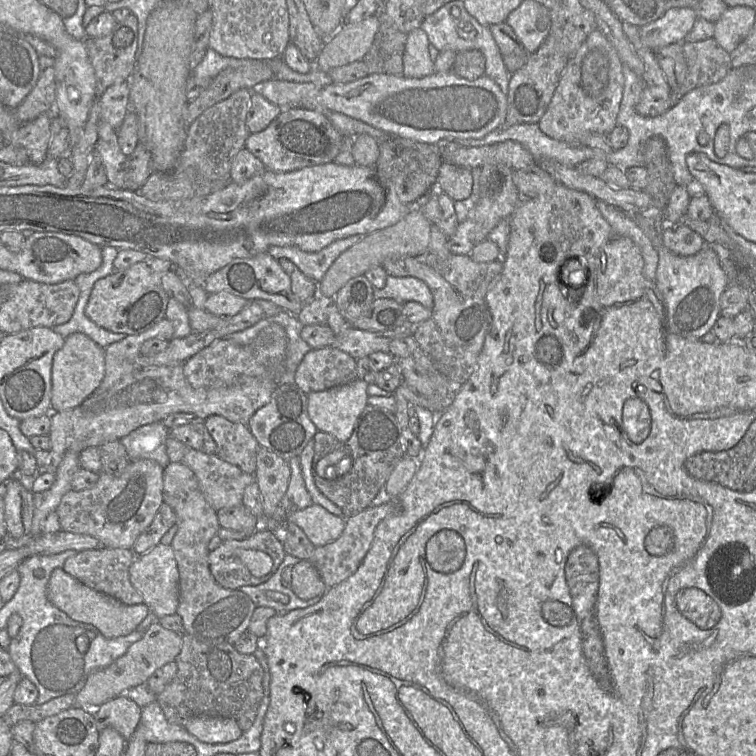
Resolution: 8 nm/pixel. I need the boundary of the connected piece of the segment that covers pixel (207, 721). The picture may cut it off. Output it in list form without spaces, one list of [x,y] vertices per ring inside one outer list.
[[[194,716],[187,718],[183,726],[198,740],[211,744],[234,741],[243,732],[233,718]]]

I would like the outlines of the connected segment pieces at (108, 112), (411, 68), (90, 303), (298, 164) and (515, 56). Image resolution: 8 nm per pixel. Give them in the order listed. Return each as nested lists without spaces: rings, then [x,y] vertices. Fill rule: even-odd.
[[[129,81],[116,83],[100,96],[100,119],[118,132],[129,108]]]
[[[417,28],[408,33],[403,55],[403,76],[423,78],[435,73],[435,64],[430,58],[427,34]]]
[[[148,257],[124,270],[113,271],[105,278],[99,279],[93,286],[85,307],[86,316],[98,326],[115,333],[138,335],[154,327],[166,316],[169,296],[162,287],[161,279],[174,265],[165,259]]]
[[[303,107],[283,108],[264,130],[249,134],[245,148],[273,172],[291,172],[308,166],[333,162],[344,136],[331,124],[325,112]]]
[[[502,22],[491,25],[490,30],[508,72],[512,74],[519,70],[526,63],[530,54],[525,51],[512,28]]]

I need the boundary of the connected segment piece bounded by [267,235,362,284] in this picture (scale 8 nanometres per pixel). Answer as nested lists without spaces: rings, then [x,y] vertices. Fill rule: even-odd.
[[[354,235],[336,240],[317,252],[305,252],[294,246],[271,246],[267,252],[277,261],[280,258],[290,260],[304,275],[318,284],[337,257],[359,242],[361,237]]]

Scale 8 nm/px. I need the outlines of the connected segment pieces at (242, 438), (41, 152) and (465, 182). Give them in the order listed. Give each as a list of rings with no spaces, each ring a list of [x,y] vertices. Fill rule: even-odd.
[[[219,415],[209,416],[204,420],[204,425],[216,443],[216,455],[220,459],[245,473],[255,473],[260,445],[248,426],[231,422]]]
[[[43,113],[34,121],[21,124],[17,131],[17,143],[26,150],[30,164],[36,165],[46,161],[51,120],[50,113]]]
[[[443,162],[436,179],[438,190],[454,201],[464,200],[471,194],[473,177],[469,168]]]

